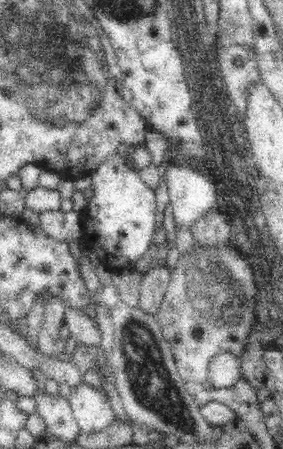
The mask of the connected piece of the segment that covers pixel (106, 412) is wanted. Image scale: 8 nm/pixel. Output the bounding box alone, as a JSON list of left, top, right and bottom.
[68,382,116,433]

